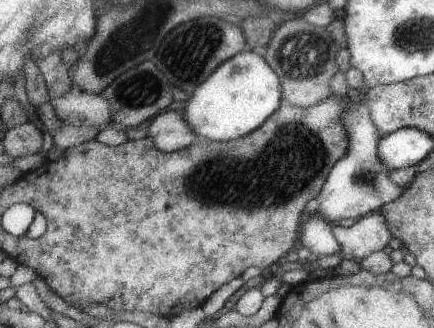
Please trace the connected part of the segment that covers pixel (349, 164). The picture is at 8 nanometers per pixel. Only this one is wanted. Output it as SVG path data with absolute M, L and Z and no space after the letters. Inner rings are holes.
M356 92L353 95L356 96L356 103L342 114L343 122L348 128L349 152L339 159L319 196L321 204L318 212L335 224L340 224L345 219L360 220L372 212L379 212L382 206L403 196L407 190L393 180L390 168L382 161L380 142L384 138L373 118L371 107L364 103L363 94Z

